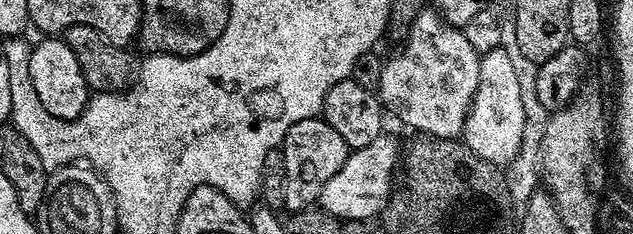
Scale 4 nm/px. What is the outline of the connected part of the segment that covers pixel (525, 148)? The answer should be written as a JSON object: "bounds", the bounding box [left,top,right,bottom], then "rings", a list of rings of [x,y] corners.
{"bounds":[501,21,550,205],"rings":[[[505,21],[502,25],[501,49],[510,57],[514,64],[514,74],[518,77],[518,90],[522,92],[522,113],[524,114],[524,124],[522,125],[522,145],[512,162],[506,168],[506,182],[508,185],[508,195],[513,204],[523,205],[530,201],[530,197],[541,186],[540,150],[542,149],[542,137],[546,132],[546,125],[550,113],[542,107],[537,98],[537,78],[536,68],[538,64],[530,61],[526,53],[522,53],[522,48],[518,45],[518,25],[515,21]]]}

